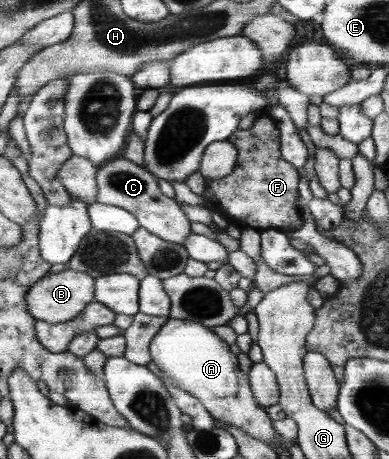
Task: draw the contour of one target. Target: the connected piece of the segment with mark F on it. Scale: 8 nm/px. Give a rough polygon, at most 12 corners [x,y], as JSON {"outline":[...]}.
{"outline":[[266,114],[234,135],[233,172],[208,182],[225,217],[302,227],[298,171]]}

